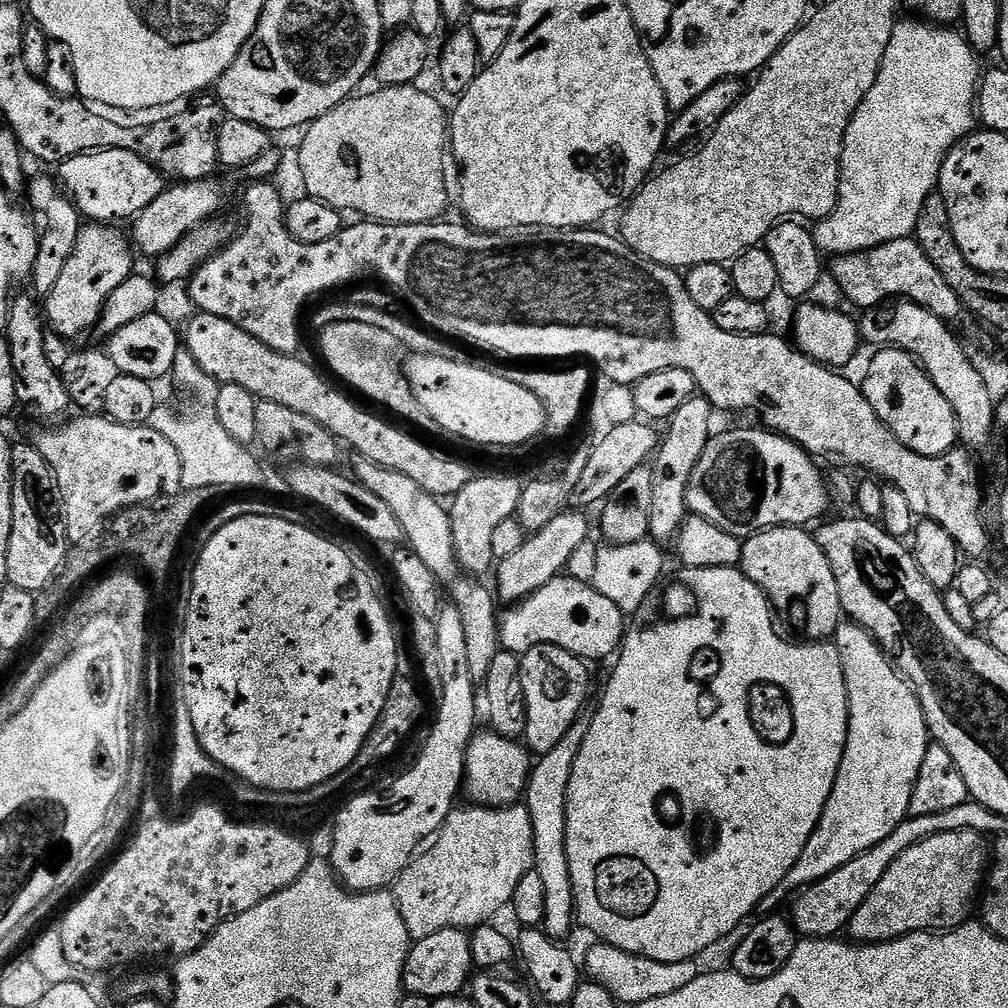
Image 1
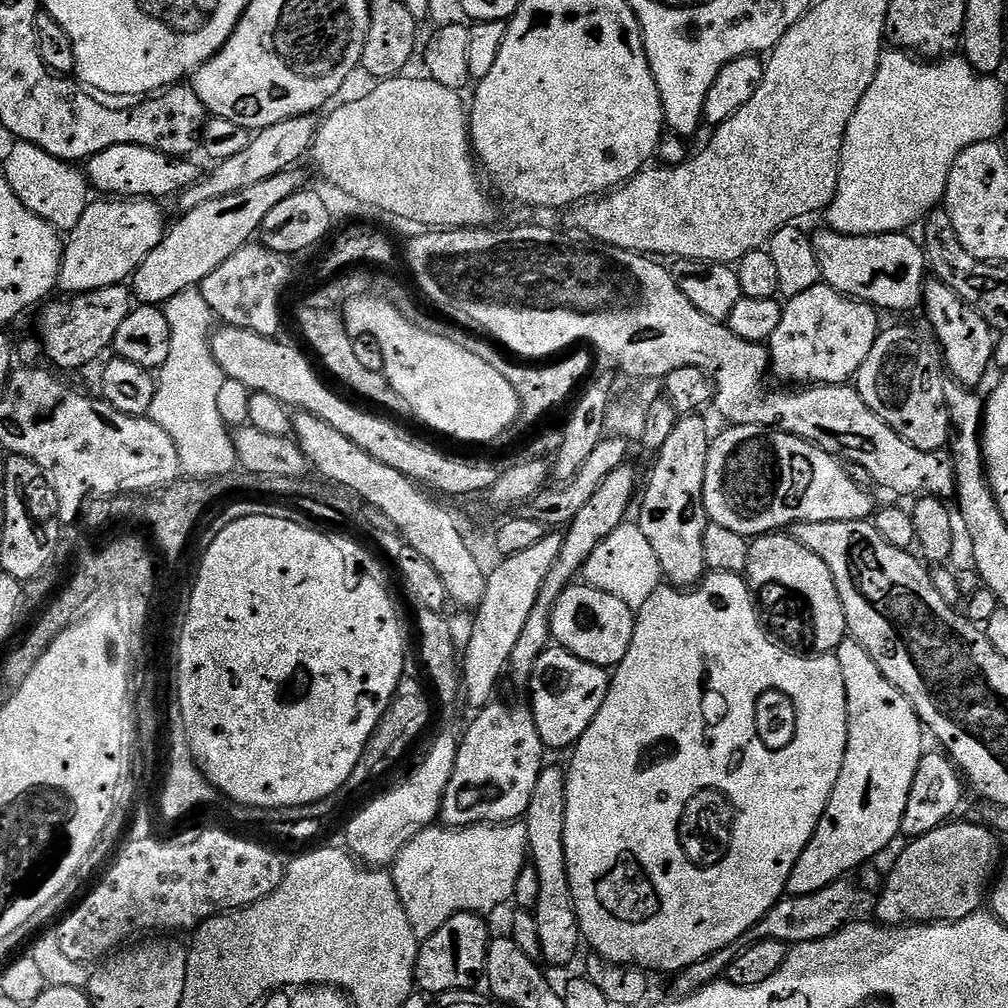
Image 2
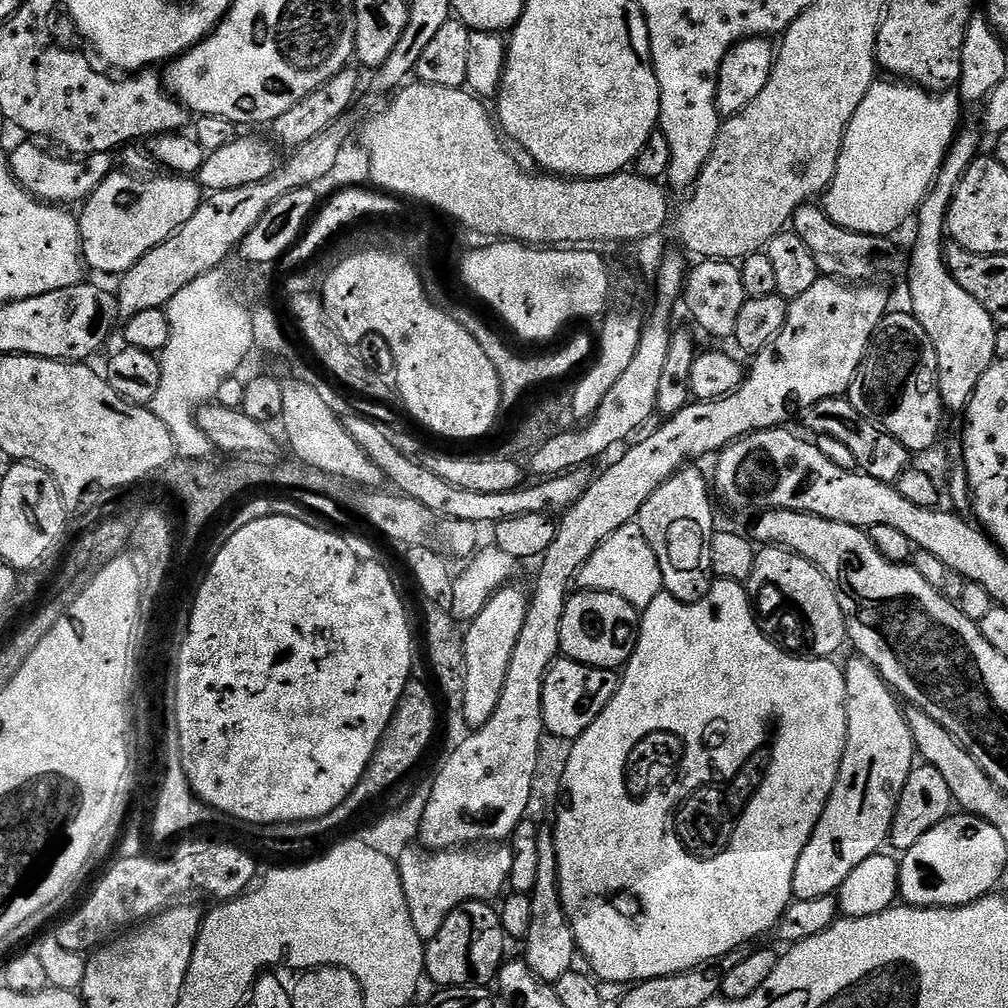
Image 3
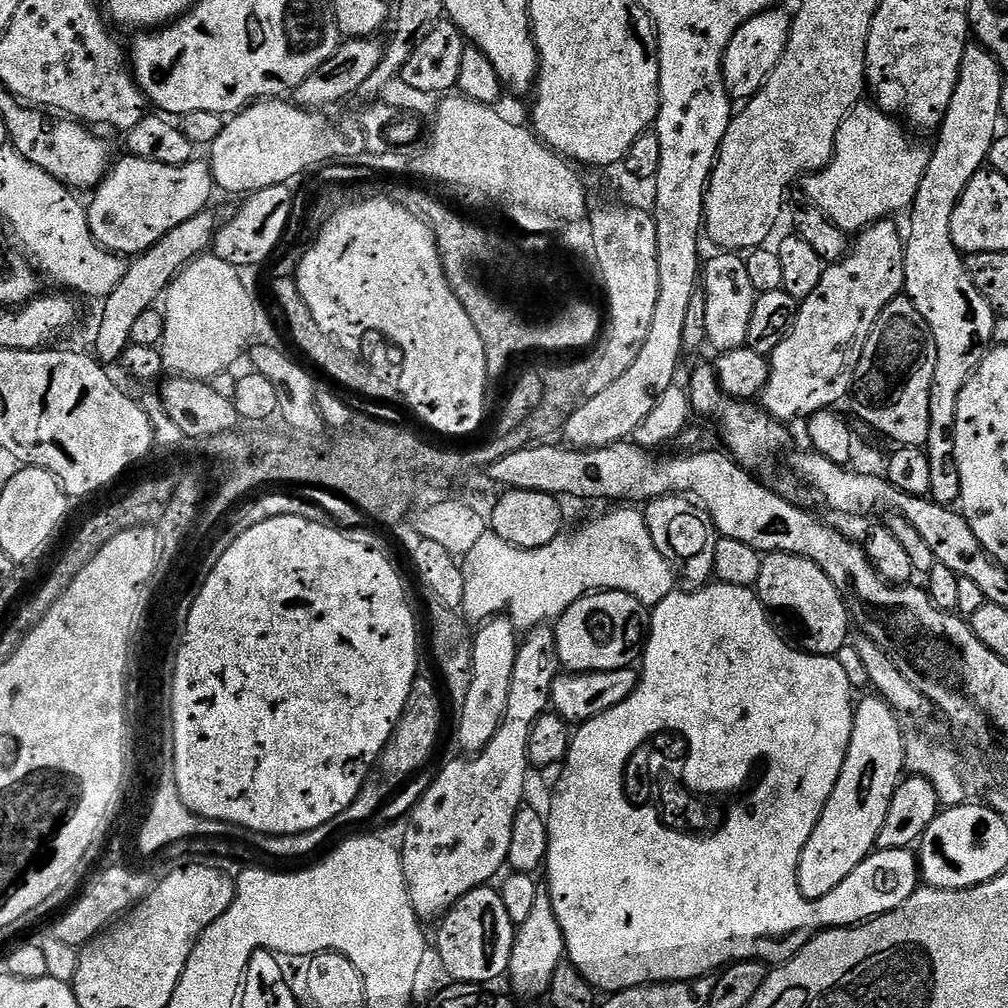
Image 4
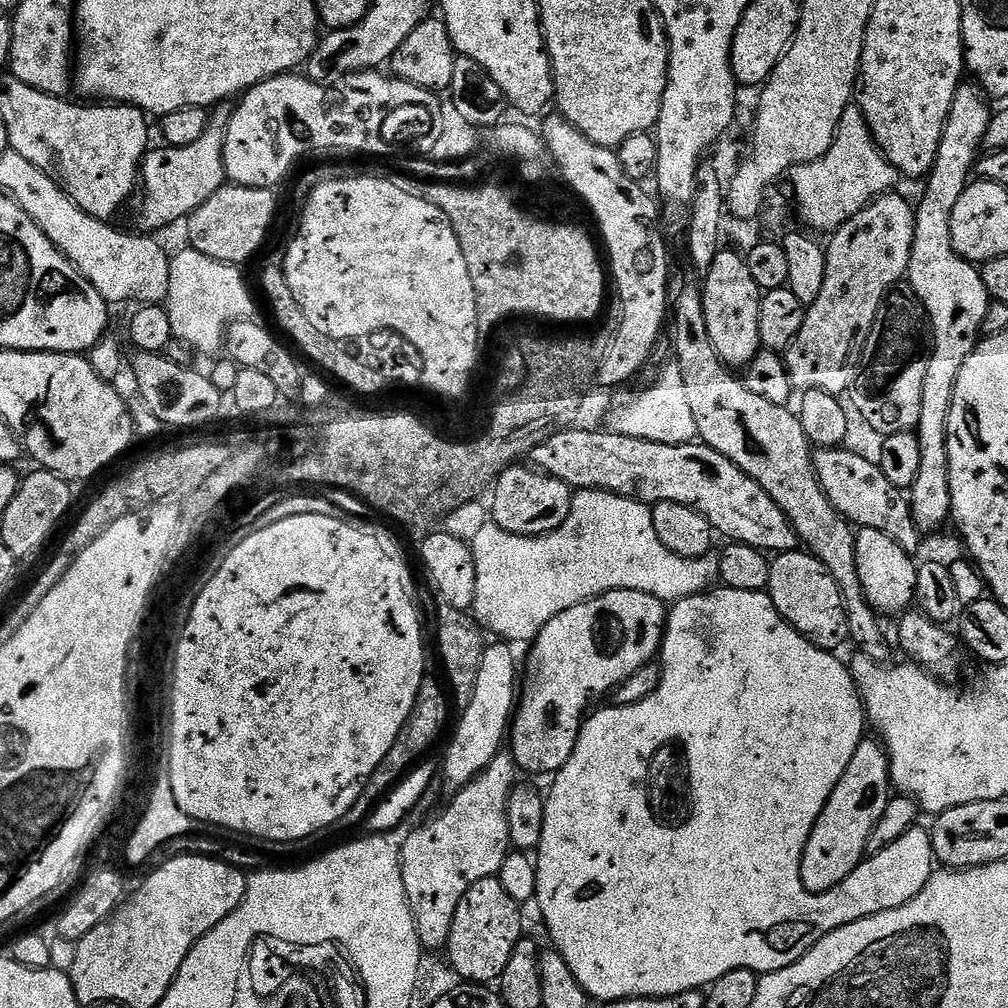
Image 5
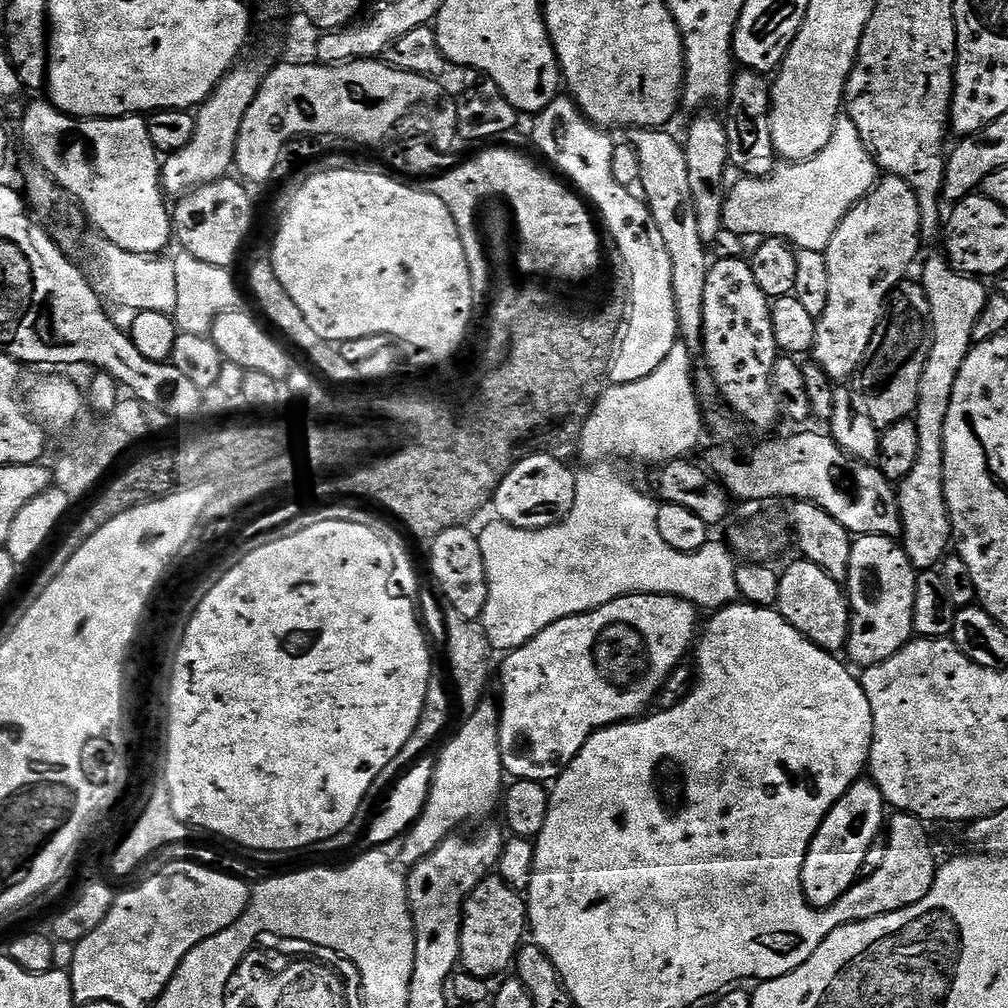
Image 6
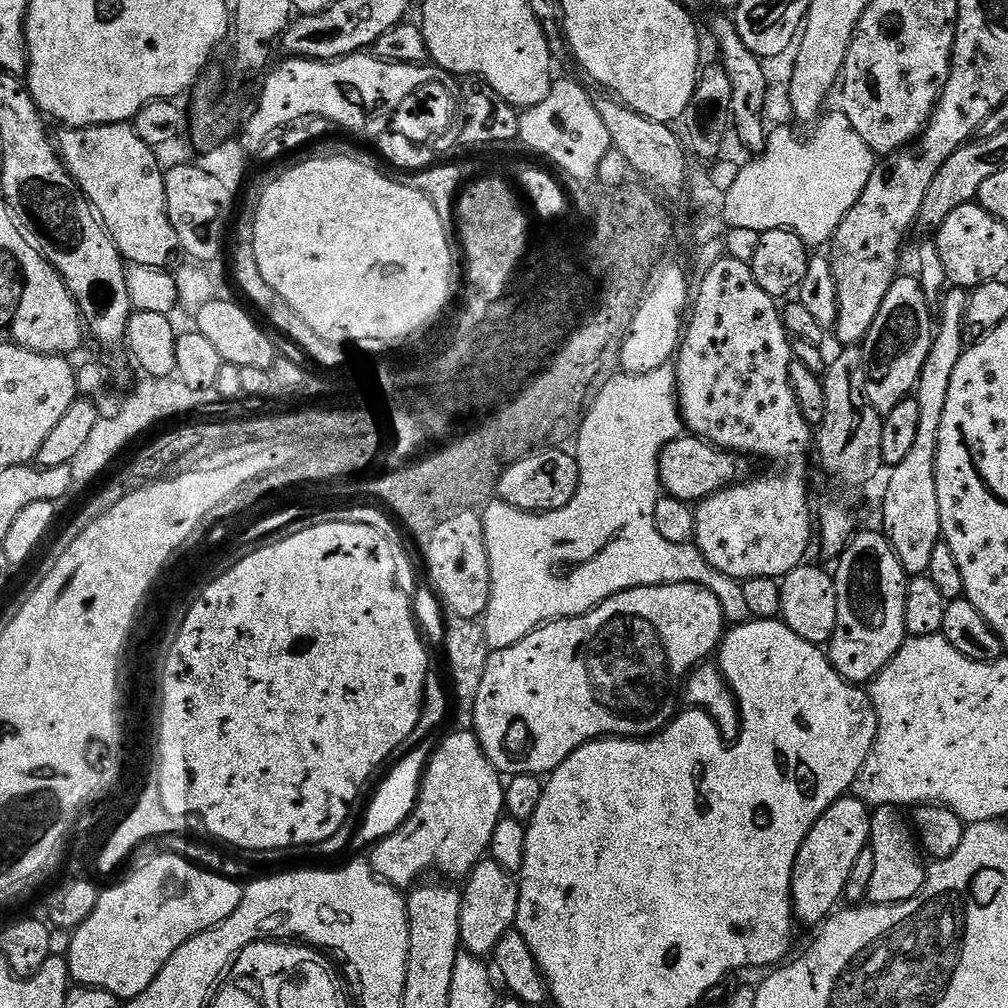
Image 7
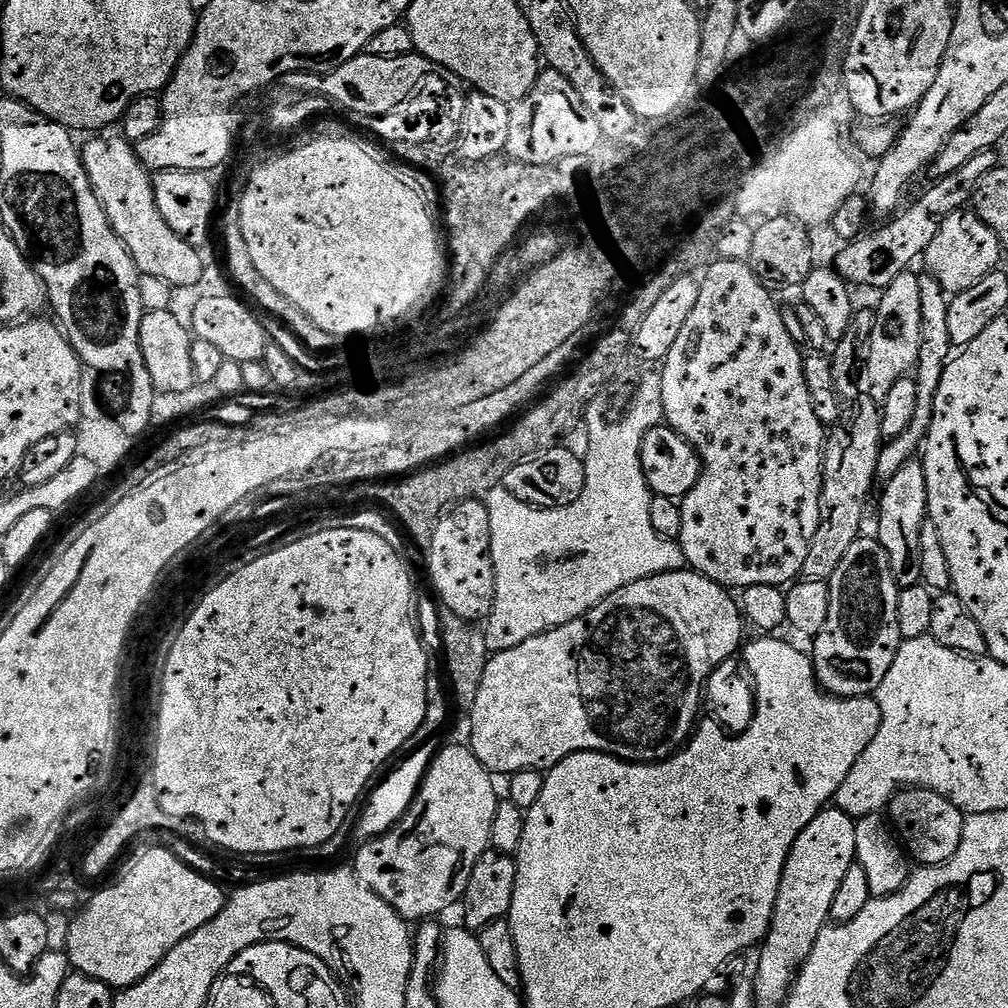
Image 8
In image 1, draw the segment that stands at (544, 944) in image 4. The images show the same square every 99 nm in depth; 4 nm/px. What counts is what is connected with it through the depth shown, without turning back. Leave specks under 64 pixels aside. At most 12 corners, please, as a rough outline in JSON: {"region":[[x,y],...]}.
{"region":[[582,714],[533,763],[522,804],[546,889],[542,925],[560,942],[576,916],[566,858],[566,806]]}

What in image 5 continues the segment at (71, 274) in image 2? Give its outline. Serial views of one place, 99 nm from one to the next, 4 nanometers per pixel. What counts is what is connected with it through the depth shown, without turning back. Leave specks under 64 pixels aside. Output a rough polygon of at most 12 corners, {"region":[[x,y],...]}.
{"region":[[233,109],[185,148],[144,153],[136,220],[148,234],[187,221],[225,187]]}

